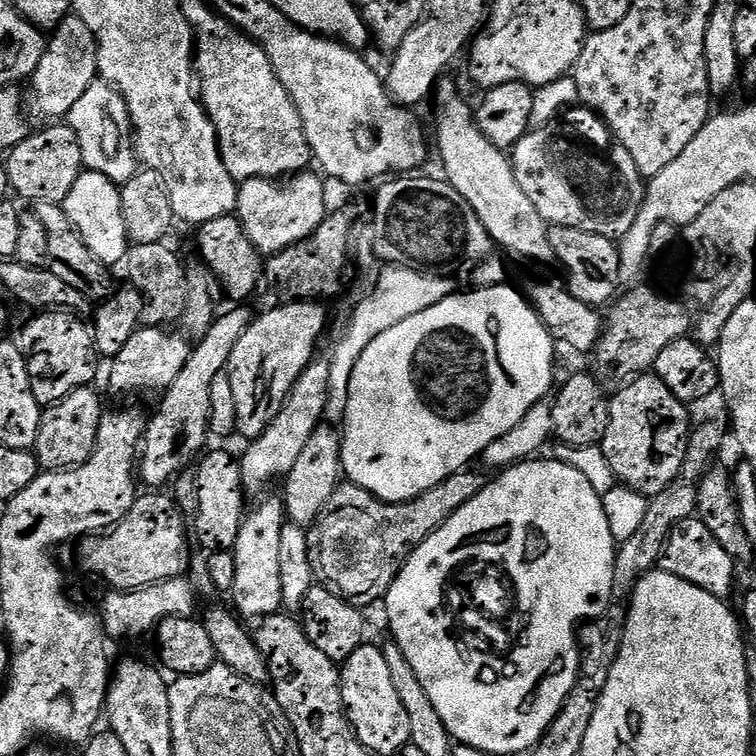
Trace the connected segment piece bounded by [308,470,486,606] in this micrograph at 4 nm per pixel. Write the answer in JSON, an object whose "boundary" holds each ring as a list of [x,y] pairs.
{"boundary":[[[472,471],[450,474],[446,482],[438,482],[438,486],[426,490],[422,495],[415,496],[413,500],[404,504],[391,504],[380,500],[357,484],[341,483],[340,487],[334,490],[334,498],[326,502],[326,510],[322,510],[320,519],[316,521],[308,537],[310,562],[315,579],[334,594],[338,594],[338,598],[350,600],[357,606],[372,604],[375,600],[383,601],[387,597],[388,588],[396,581],[397,574],[411,558],[414,549],[426,542],[426,538],[437,532],[450,517],[458,514],[458,510],[462,510],[462,506],[466,506],[470,498],[482,491],[486,483],[485,477],[482,478]]]}

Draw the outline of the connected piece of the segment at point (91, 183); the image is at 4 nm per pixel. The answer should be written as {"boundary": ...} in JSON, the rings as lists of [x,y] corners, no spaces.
{"boundary":[[[81,172],[78,182],[74,182],[74,190],[70,190],[62,207],[66,210],[70,222],[76,227],[76,233],[103,264],[119,265],[127,257],[130,241],[126,230],[126,218],[122,216],[120,188],[113,180],[100,172]]]}

